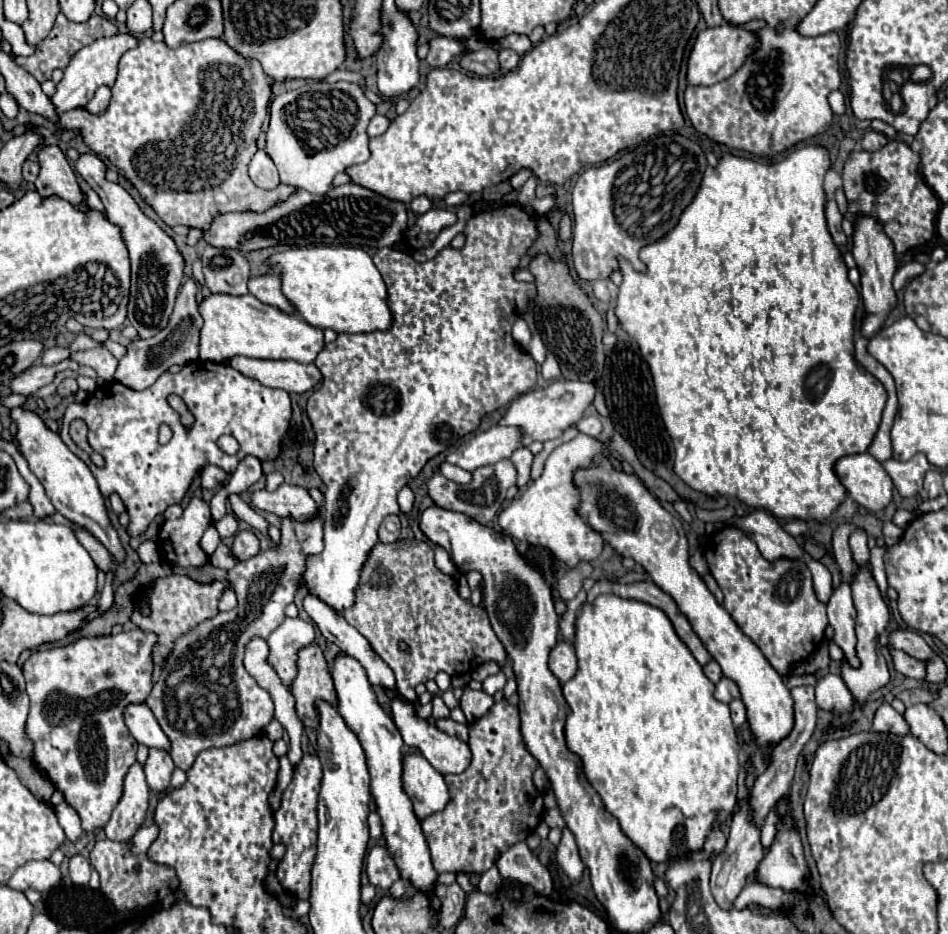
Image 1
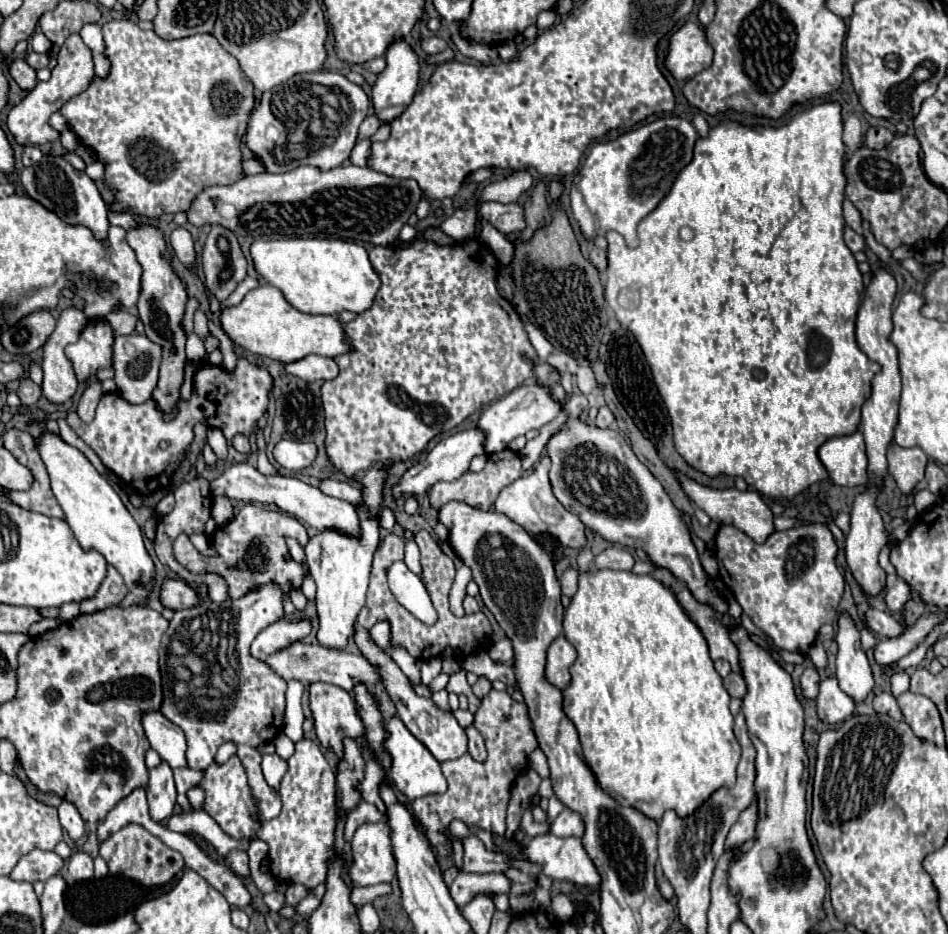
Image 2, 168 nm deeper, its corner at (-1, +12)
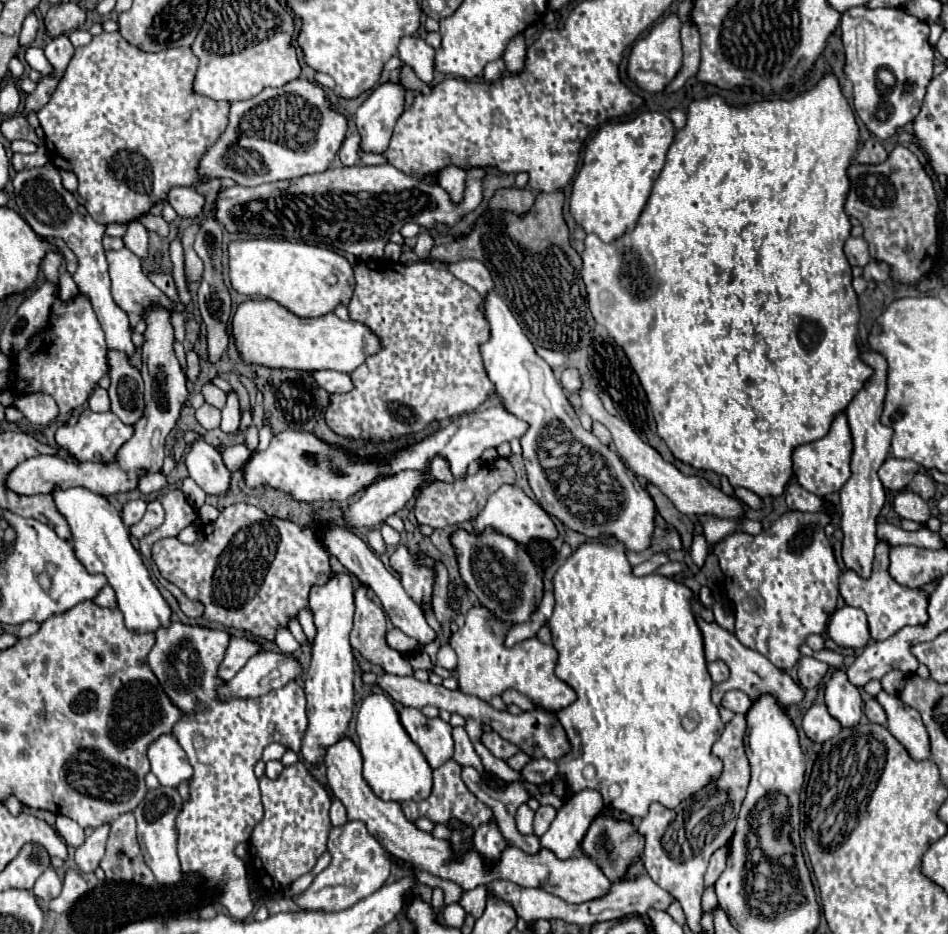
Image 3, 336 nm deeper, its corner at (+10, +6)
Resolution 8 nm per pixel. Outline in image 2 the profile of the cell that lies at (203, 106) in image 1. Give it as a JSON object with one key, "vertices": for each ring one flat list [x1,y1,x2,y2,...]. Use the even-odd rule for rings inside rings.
{"vertices":[[121,19,121,21,105,23,103,25,103,37,105,37,105,53,111,61,111,75,103,81,93,79,87,91,69,99,61,107,61,115,69,121,71,129,79,135,81,143,91,147,95,151,97,159,105,161,105,165,107,165,105,181,111,189,115,189,115,195,117,195,117,203,113,203,113,209,123,211,121,207,129,207,131,211,135,209,137,213,141,213,145,217,161,217,163,213,175,215,179,211,189,211,191,203,195,201,195,197,205,187,233,185,239,179,243,179,245,171,243,171,243,163,241,163,241,141,243,141,243,135,245,135,247,119,249,119,249,115,255,107,255,89,253,89,253,83,249,81,249,77,245,77,245,73,241,71,239,61,229,51,225,51,223,45,211,33,191,35,191,37,183,37,183,39,175,39,175,41,165,41,155,31,143,31,135,21]]}

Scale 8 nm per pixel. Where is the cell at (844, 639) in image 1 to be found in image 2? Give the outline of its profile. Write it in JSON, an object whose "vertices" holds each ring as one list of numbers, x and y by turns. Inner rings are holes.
{"vertices":[[841,613,837,621,837,681,845,693,849,693,855,703,865,701,869,691,873,689,873,675,869,667,869,659,861,649,861,633,849,613]]}

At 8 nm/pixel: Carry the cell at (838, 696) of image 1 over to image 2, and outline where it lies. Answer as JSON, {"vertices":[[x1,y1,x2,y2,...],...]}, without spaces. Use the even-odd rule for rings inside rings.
{"vertices":[[825,677,819,685,817,695,817,715,829,725,837,725,855,711,855,701,847,695,835,677]]}

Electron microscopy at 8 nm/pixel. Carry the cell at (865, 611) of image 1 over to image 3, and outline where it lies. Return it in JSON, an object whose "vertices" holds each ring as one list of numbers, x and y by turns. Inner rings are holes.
{"vertices":[[874,351,862,353,862,359,874,369,874,375,864,383,864,387,856,393,856,397,846,407,848,425,850,425,852,439,854,439,854,453,852,453,852,461,850,461,852,477,840,489,840,511,842,511,840,527,844,531,842,559,844,559,846,567,856,571,858,575,866,577,872,571,874,547,878,543,876,517,882,511,884,501,886,501,884,487,878,479,878,469,888,459,892,431,890,431,890,427,884,427,880,423,884,395,886,395,886,369,888,369,886,359,880,353,874,353]]}

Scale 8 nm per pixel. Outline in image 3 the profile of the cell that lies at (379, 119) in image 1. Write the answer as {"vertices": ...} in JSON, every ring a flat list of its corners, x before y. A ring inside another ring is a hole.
{"vertices":[[352,133,350,137,344,139,344,143,338,151,338,157,340,157,344,167,358,165,358,161,360,161,360,157,358,157,358,133]]}

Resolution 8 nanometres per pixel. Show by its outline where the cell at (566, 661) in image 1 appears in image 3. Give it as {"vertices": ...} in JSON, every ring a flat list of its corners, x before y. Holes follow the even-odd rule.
{"vertices":[[476,605,466,613,464,627,458,629,458,633,454,633,450,639,450,647,454,647,458,655,456,679,460,691,490,701,494,695,502,695,506,689,516,689,518,693,532,699,542,711,560,711,574,703,574,689,554,675,558,659,556,649,538,641,538,637,526,639,514,647,506,647,504,639,510,627,512,623,498,621,494,613,482,605]]}

